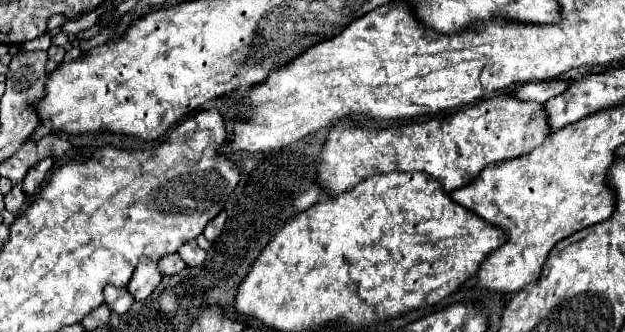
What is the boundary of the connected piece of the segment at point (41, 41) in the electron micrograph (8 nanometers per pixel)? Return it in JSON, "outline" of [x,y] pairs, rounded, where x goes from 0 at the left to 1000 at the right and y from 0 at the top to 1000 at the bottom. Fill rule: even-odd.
{"outline":[[[77,99],[66,105],[56,120],[37,133],[42,154],[69,151],[75,154],[82,139],[82,108]]]}

